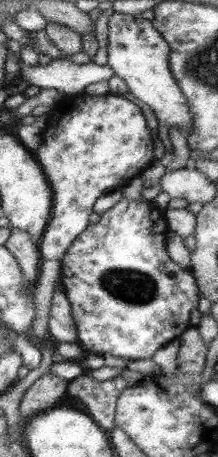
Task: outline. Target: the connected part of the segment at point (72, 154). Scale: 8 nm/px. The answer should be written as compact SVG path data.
M78 94L70 98L62 96L54 104L46 120L44 134L40 137L38 149L34 152L44 174L47 174L48 182L51 182L53 195L51 217L37 247L42 259L60 259L70 248L72 241L89 225L88 216L92 213L94 200L100 194L112 192L122 182L126 183L126 180L139 175L153 160L153 144L140 108L131 101L112 94Z

